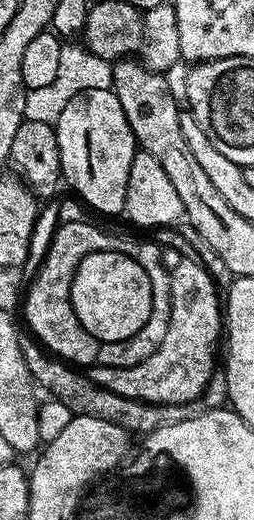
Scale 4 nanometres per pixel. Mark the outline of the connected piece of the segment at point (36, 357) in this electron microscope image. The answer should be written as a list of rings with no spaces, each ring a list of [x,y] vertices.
[[[19,333],[18,338],[20,352],[23,353],[33,381],[41,389],[43,386],[51,399],[63,402],[74,416],[83,414],[84,416],[96,416],[100,420],[108,420],[112,424],[124,427],[127,434],[131,436],[155,434],[165,425],[180,424],[181,421],[191,420],[192,417],[200,416],[206,410],[225,407],[228,402],[228,384],[225,380],[211,380],[201,398],[197,398],[194,402],[186,402],[183,406],[176,404],[159,406],[156,402],[141,402],[135,398],[125,398],[116,392],[108,392],[104,388],[100,388],[81,369],[51,356],[43,349],[38,339],[29,333]]]

